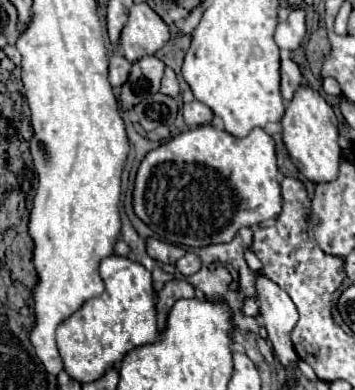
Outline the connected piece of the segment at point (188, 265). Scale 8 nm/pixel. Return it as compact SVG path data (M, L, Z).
M186 252L186 254L176 262L176 268L178 268L178 272L180 272L182 276L190 276L190 274L194 274L194 272L200 270L200 258L198 258L196 254L192 254L192 252Z

